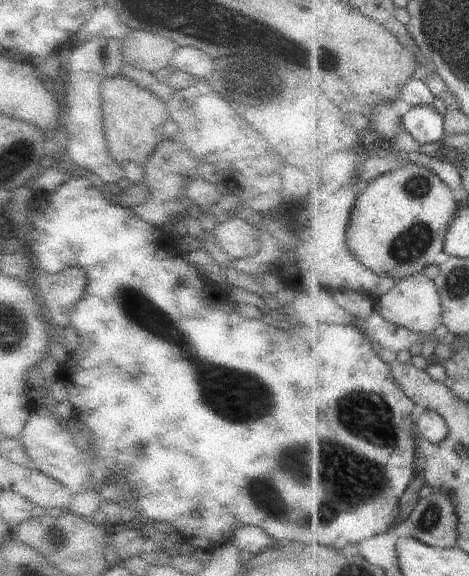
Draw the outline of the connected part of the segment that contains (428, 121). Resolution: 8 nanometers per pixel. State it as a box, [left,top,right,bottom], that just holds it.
[402,106,445,145]

